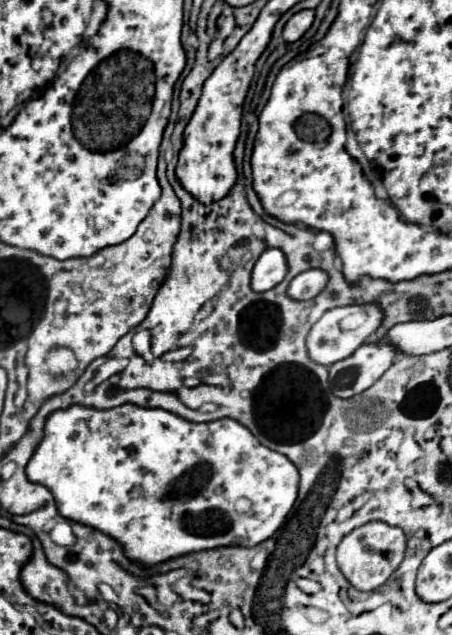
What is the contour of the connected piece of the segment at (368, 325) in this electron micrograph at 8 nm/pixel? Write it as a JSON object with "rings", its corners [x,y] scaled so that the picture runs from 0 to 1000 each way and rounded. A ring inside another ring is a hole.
{"rings":[[[823,479],[757,482],[757,485],[726,488],[681,523],[677,551],[681,551],[686,567],[699,573],[712,573],[712,576],[730,576],[748,567],[770,564],[774,557],[783,557],[783,551],[796,542],[805,542],[814,535],[819,526],[832,523],[841,507],[845,507],[845,488],[836,482],[823,482]]]}

